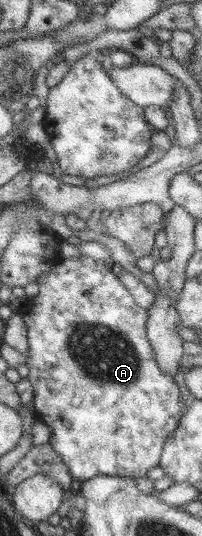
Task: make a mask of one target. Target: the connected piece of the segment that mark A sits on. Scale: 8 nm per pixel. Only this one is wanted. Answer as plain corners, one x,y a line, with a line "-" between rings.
77,257
77,259
65,259
61,260
55,265
48,273
43,273
41,276
37,277
36,280
37,286
39,286
39,291
37,291
37,295
35,297
24,299
21,307
16,311
17,314
20,315
20,319
23,321
23,324
26,328
26,341
27,341
27,357
26,357
26,367
28,369
28,375
26,376
27,381
29,381
32,389
32,400
31,404
35,413
39,415
39,419
45,423
45,425
49,428
49,445
51,445
55,455
63,461
63,465
67,467
69,471
69,475
71,475
72,479
77,479
77,481
84,482
89,478
95,476
113,476
113,477
122,477
122,478
143,478
145,477
145,472
147,470
157,466
157,462
159,462
159,456
161,455
161,448
163,448
163,442
165,442
165,438
169,435
169,432
172,432
176,425
178,424
178,419
180,415
183,413
186,405
182,405
181,393
179,393
179,387
173,382
173,378
163,374
161,372
161,368
157,365
155,361
155,356
153,350
149,346
148,340
146,339
146,322
148,321
148,313
145,309
140,309
131,298
131,295
128,293
128,290
119,282
119,279
115,274
112,273
112,270
109,266
105,266
87,257

